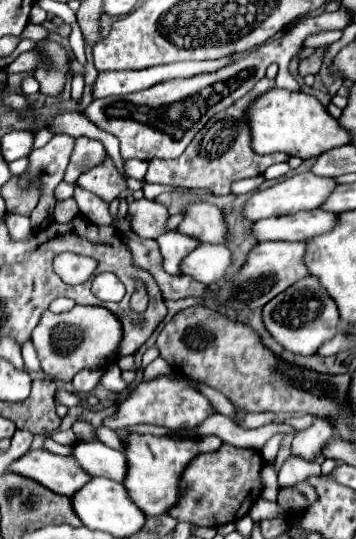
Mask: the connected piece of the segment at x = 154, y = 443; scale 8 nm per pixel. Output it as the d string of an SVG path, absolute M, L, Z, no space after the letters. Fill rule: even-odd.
M126 435L126 457L128 457L128 477L124 479L124 485L128 487L128 493L132 493L132 501L144 509L146 515L160 517L168 513L174 505L180 501L180 477L182 471L188 467L190 459L194 459L200 453L216 451L222 441L215 435L200 437L200 439L188 439L188 441L176 441L156 435Z

